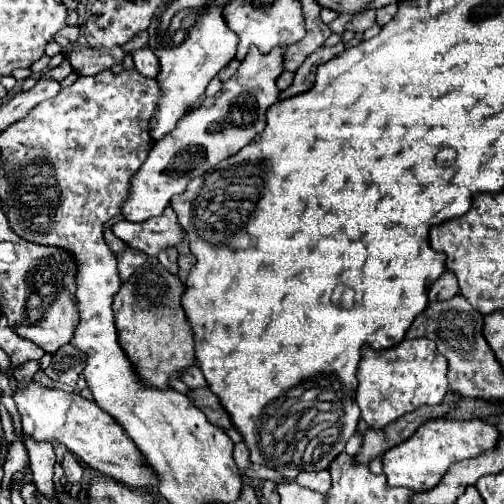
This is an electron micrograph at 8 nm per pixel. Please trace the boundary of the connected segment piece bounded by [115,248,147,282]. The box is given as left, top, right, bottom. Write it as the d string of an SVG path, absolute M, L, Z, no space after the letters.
M133 248L119 252L119 256L115 256L115 258L117 258L117 268L119 268L119 278L123 282L127 282L129 276L147 260L145 254L141 254L139 250L133 250Z

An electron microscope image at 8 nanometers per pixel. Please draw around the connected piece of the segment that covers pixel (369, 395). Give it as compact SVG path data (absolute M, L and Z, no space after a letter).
M427 338L403 340L401 344L389 350L371 350L363 352L357 370L357 406L361 408L361 418L371 428L385 428L407 412L417 410L419 406L435 406L443 402L443 396L449 390L447 384L447 360L435 344Z

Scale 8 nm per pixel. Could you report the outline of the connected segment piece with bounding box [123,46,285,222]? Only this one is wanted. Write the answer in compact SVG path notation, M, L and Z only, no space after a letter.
M251 46L237 72L223 84L221 92L213 98L205 98L201 106L205 112L191 112L183 116L179 126L155 142L143 168L133 176L131 190L123 202L123 218L129 222L143 222L159 216L175 194L185 192L187 182L215 168L221 160L237 154L265 128L265 114L275 102L279 102L279 88L275 80L283 72L285 48L273 48L269 54L261 53Z

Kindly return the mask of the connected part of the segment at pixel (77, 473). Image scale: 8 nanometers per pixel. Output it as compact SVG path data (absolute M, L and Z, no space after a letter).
M65 452L65 456L63 456L63 460L61 460L61 468L63 468L63 472L65 472L65 478L67 478L67 482L71 482L71 484L75 484L75 482L79 482L81 480L81 476L83 476L83 468L81 468L81 464L79 464L79 460L73 456L73 452Z

